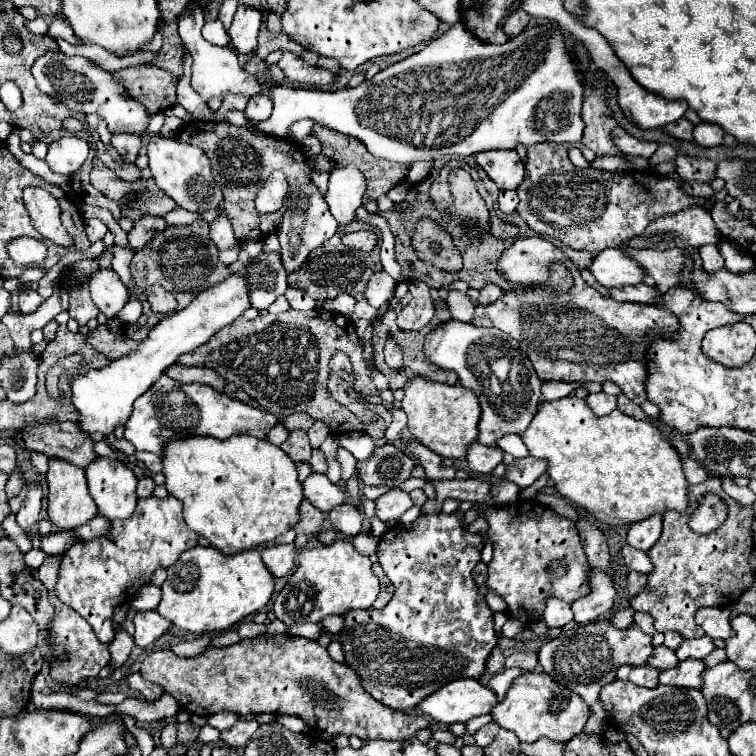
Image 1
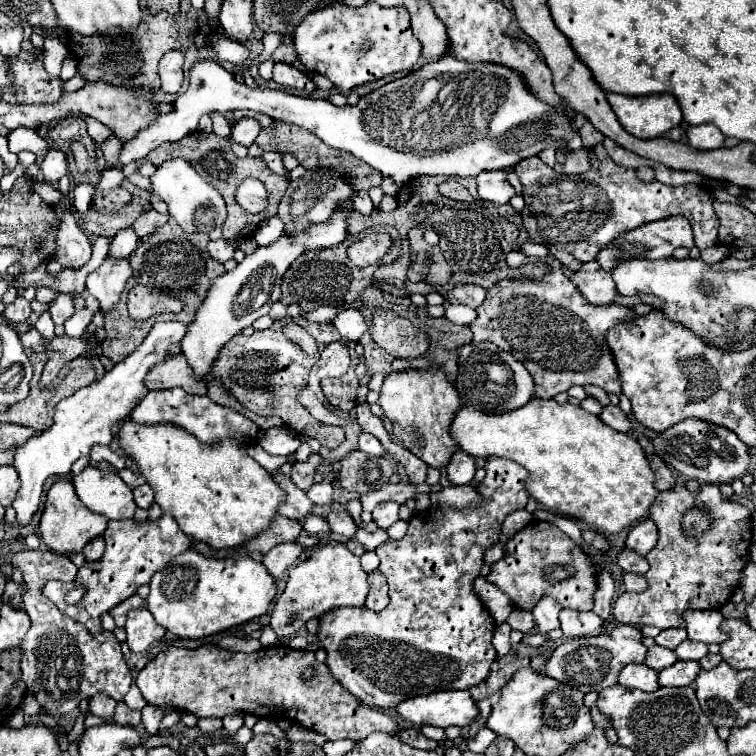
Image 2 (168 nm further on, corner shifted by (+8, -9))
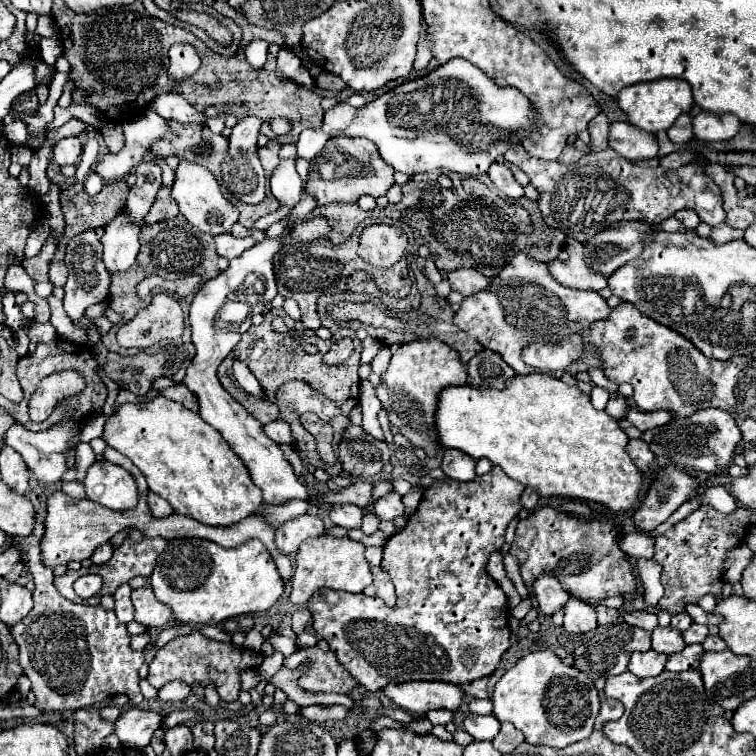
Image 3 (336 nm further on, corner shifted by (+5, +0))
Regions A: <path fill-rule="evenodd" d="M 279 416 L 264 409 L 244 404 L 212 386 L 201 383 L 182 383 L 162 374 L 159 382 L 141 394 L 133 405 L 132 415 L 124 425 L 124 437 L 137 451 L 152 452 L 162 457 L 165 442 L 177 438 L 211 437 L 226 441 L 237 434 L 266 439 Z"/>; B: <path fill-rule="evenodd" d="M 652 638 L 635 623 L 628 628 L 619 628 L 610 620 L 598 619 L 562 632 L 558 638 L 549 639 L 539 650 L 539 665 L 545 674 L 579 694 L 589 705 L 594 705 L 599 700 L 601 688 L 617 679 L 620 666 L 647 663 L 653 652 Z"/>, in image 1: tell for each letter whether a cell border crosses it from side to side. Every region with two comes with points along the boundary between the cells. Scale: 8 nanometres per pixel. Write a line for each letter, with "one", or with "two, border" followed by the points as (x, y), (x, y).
A: one
B: one

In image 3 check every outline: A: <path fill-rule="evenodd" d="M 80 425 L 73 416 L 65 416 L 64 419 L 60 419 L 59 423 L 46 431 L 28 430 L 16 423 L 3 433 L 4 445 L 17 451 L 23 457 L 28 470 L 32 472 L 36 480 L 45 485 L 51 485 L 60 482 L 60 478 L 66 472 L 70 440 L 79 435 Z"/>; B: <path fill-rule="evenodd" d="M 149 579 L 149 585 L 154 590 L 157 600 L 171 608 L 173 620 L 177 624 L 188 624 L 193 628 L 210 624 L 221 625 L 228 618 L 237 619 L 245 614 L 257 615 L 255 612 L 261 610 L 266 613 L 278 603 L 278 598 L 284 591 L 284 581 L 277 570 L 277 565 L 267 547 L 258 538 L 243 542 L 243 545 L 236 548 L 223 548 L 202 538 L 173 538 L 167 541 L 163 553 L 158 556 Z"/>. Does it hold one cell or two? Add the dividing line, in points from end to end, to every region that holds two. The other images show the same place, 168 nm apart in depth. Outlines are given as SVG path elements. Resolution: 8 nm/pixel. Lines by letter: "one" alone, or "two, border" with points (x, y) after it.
A: one
B: one

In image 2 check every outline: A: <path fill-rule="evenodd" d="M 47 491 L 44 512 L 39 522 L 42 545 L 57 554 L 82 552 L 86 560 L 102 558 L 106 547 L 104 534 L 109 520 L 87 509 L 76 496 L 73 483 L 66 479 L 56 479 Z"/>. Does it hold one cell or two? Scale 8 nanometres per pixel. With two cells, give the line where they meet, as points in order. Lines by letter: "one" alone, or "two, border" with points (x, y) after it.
A: two, border (103, 535), (93, 538), (82, 551)

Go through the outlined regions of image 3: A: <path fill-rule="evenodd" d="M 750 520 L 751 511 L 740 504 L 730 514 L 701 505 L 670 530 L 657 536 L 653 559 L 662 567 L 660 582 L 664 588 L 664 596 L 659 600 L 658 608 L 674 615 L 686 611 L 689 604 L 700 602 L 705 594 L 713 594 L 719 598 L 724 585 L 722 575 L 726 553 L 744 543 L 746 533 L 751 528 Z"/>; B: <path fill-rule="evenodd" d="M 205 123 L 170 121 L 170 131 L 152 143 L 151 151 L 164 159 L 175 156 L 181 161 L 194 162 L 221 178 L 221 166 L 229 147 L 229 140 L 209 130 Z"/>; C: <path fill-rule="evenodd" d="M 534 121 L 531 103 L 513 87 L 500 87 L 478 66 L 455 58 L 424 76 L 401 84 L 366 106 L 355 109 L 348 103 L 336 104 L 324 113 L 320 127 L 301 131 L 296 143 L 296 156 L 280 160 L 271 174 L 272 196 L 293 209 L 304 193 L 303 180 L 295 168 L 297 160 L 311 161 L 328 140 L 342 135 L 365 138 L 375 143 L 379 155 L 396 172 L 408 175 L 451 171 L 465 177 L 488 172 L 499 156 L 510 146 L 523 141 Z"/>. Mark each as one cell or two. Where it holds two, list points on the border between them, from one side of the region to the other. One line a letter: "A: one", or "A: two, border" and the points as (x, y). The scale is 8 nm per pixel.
A: one
B: one
C: one

